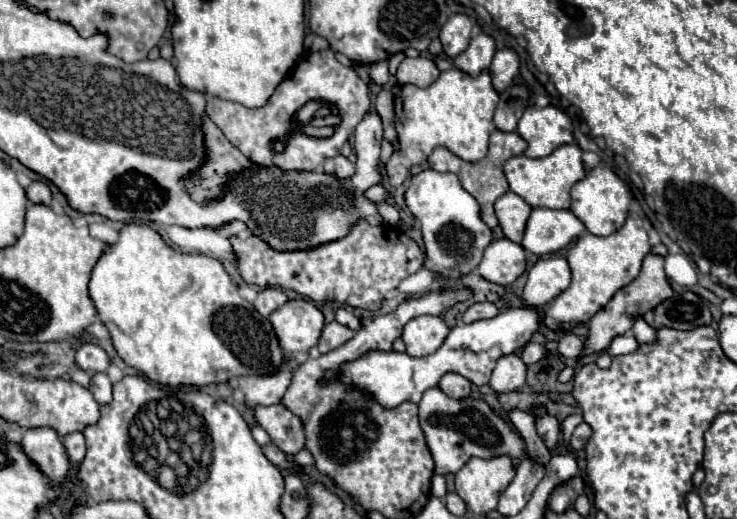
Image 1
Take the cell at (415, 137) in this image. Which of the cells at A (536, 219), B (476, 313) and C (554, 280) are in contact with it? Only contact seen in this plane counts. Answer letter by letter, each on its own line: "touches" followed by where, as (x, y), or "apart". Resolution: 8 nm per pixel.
A: apart
B: apart
C: apart

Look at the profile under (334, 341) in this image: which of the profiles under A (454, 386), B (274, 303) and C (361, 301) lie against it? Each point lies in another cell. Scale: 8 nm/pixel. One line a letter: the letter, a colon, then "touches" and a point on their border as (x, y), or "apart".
A: apart
B: apart
C: apart

